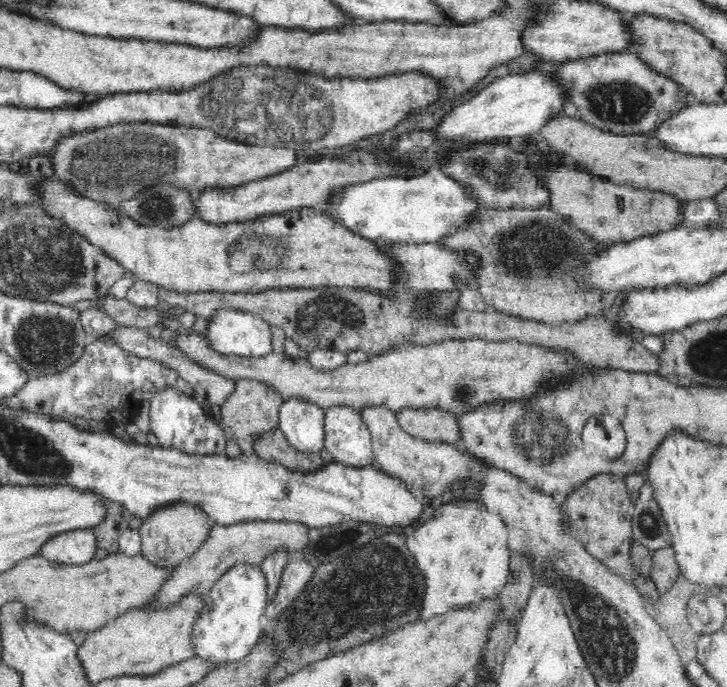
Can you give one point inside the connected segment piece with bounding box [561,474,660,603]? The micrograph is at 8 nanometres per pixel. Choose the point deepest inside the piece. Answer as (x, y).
(599, 509)

